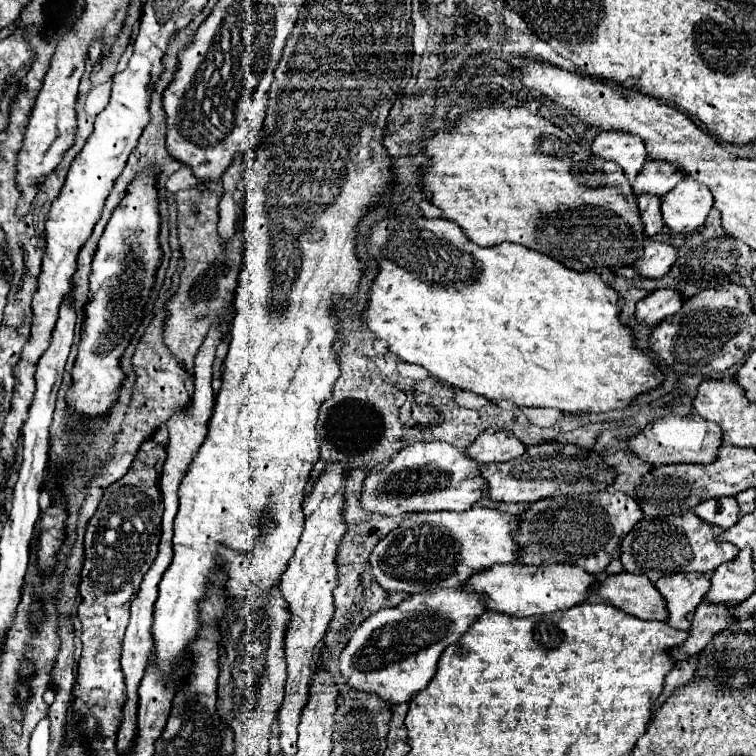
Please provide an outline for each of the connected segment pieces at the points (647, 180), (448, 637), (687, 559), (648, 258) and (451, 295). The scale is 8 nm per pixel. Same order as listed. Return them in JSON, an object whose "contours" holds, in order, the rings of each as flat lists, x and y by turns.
{"contours":[[[650,160,646,162,646,166,642,166,640,174,634,180,634,194,656,194,656,196,664,196,668,194,682,178,684,178,684,170,670,164,670,162,662,162,662,160]],[[470,588,412,594,402,604,378,610,360,624,340,654,342,676,348,686,374,692,390,704,406,702,428,686,440,654,460,640,482,612,486,612,486,604]],[[694,512,670,514,666,518,644,516,624,538,620,560,626,572,646,574,652,582,656,582,662,576,678,572,712,574,720,564,730,562,738,556,738,550,732,544,718,540,720,534,722,528,702,522]],[[650,242,644,248,644,268,636,268,644,278,662,278,676,262,678,250,668,242]],[[388,218,378,224,374,224,372,234,366,242,370,254,380,266,380,272,370,288,370,308,364,312,364,324,374,332,376,338,382,338,390,344,390,352,394,352,402,362,418,364,426,368,434,378,440,382,452,386,452,388,462,388,470,390,476,394,486,396,490,402,500,402,508,400,516,404,518,408,534,406,534,408,556,408,560,412,576,414,576,412,610,412,610,410,620,410,628,408,636,396,646,394,654,388,658,388,664,382,664,372,658,368,658,364,644,354,636,344,634,344,634,330,622,324,620,314,618,314,618,294,612,286,608,286,596,272,574,272,554,258,546,258,546,254,534,252,526,246,520,244,498,244,492,248,482,248,476,246,458,224,446,220,446,218]]]}

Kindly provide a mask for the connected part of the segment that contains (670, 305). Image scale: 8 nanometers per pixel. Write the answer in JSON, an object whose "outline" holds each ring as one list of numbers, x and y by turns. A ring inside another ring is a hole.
{"outline":[[674,288,654,290,636,304,636,318,638,322,644,322,650,328,654,328,658,322,662,322,662,318,674,314,680,306,682,294,678,294,678,290]]}

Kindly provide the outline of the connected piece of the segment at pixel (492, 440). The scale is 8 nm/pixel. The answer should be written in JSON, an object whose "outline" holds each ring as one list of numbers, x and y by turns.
{"outline":[[486,428,466,450,466,454,476,462,490,464,490,462,508,462,512,458,518,458,524,454,524,450,526,446,512,432]]}

